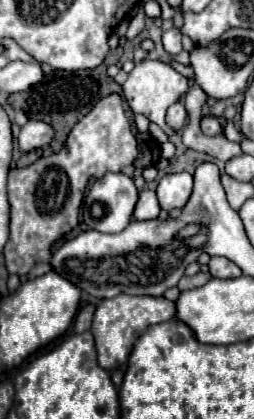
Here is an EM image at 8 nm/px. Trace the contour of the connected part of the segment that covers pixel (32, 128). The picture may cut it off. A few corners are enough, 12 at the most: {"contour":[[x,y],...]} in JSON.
{"contour":[[29,120],[17,138],[19,150],[31,152],[53,140],[53,128]]}

